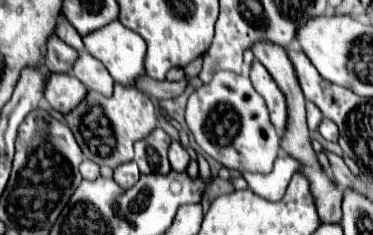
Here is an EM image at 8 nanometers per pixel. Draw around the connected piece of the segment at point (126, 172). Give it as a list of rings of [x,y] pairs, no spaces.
[[[128,162],[128,164],[118,166],[114,170],[114,180],[122,188],[132,188],[140,180],[140,170],[138,170],[138,166],[134,162]]]

